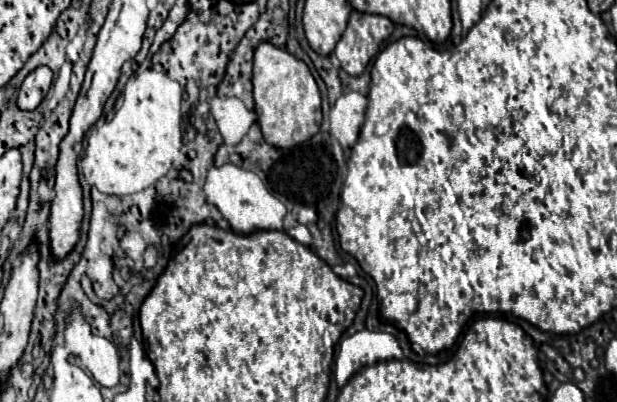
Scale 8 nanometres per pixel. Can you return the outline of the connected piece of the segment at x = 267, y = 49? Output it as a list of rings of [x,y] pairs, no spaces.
[[[263,42],[255,50],[253,68],[253,98],[257,124],[263,132],[267,144],[289,150],[295,148],[319,132],[321,126],[321,94],[315,78],[311,76],[307,64],[297,60],[283,48]]]

